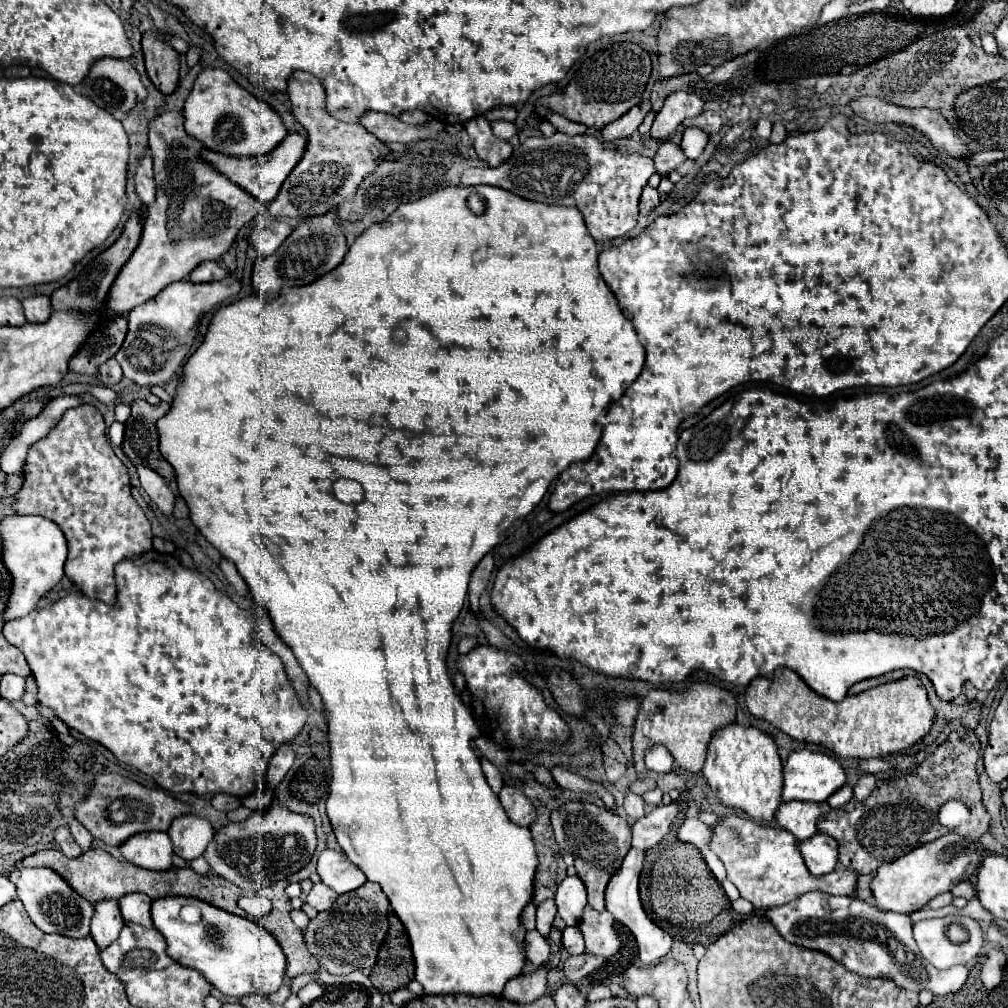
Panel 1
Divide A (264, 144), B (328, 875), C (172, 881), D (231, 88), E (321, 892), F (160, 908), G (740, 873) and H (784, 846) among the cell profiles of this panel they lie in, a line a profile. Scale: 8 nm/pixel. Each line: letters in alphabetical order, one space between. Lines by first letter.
A D
B
C
E
F
G H

